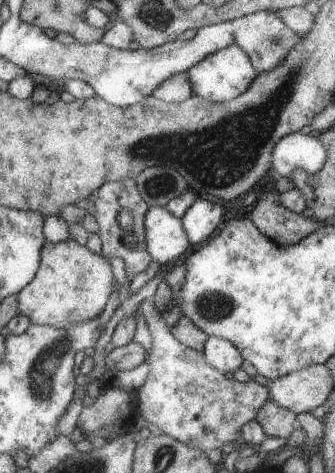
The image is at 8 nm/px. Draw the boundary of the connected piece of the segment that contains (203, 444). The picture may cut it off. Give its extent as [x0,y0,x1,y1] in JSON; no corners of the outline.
[135,300,271,453]

